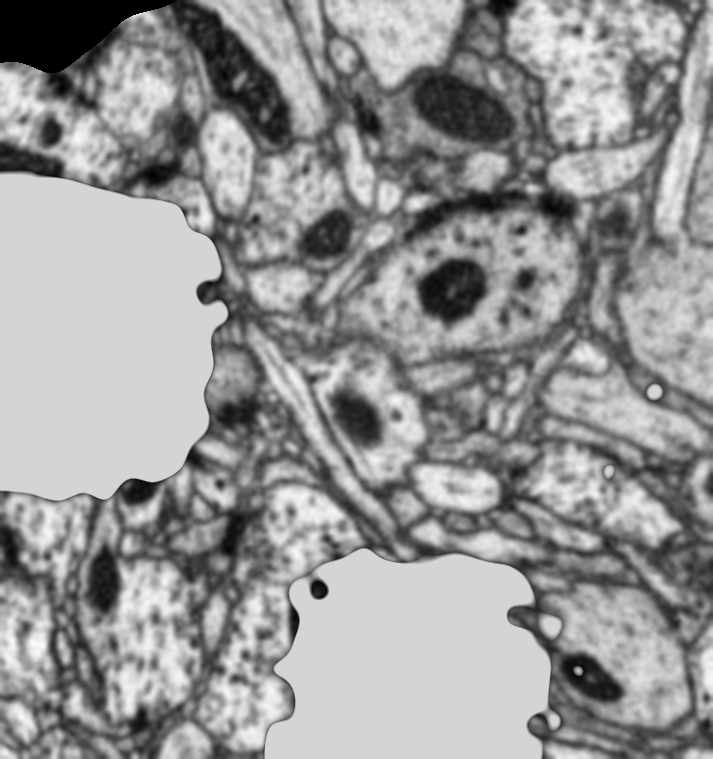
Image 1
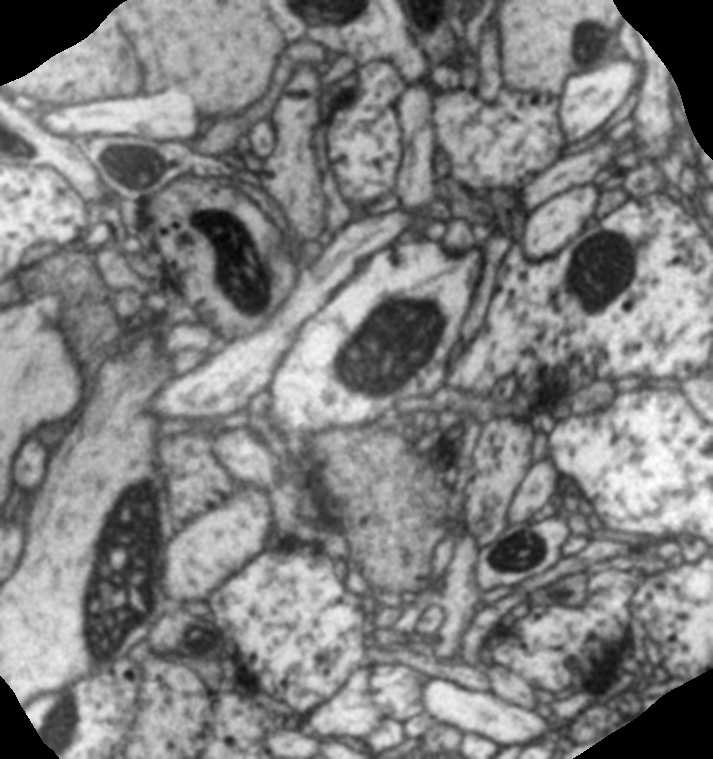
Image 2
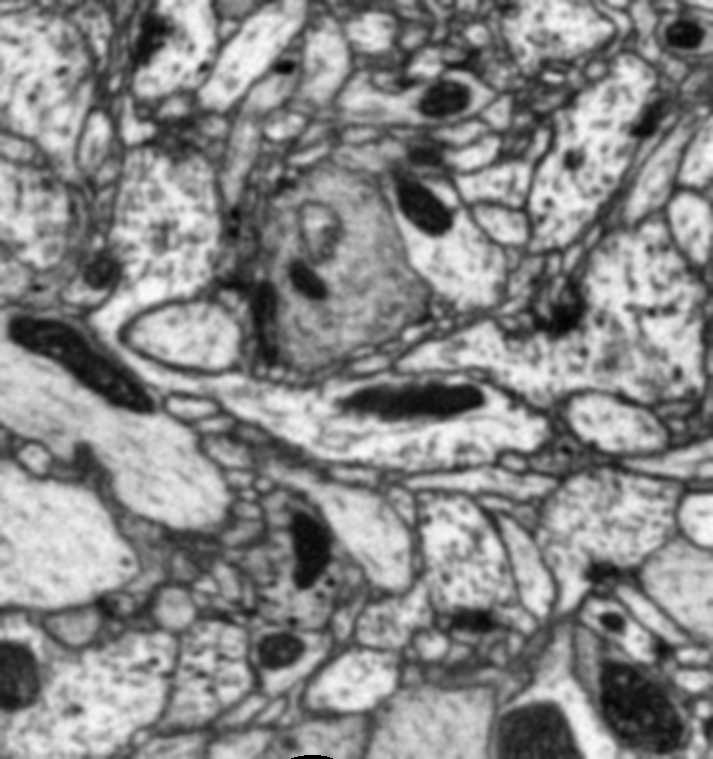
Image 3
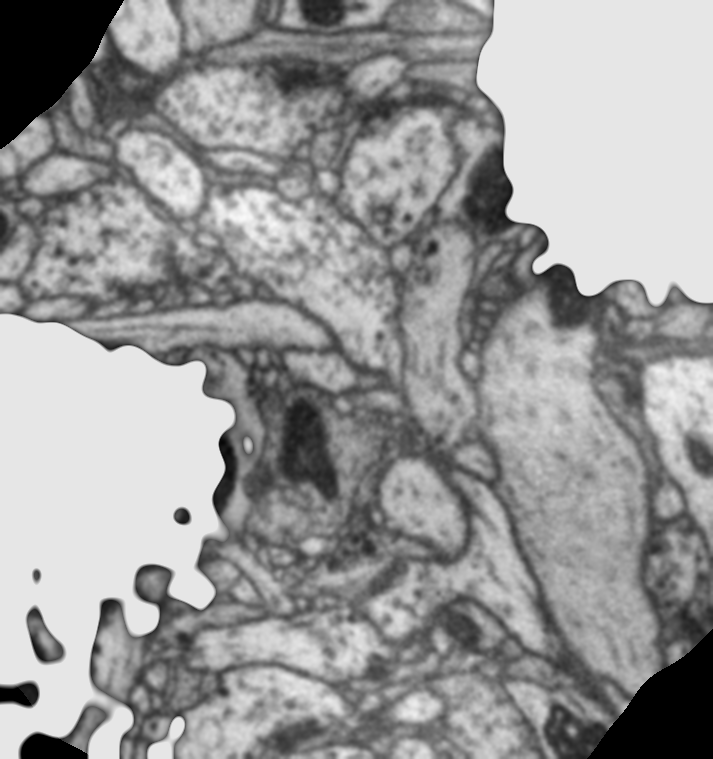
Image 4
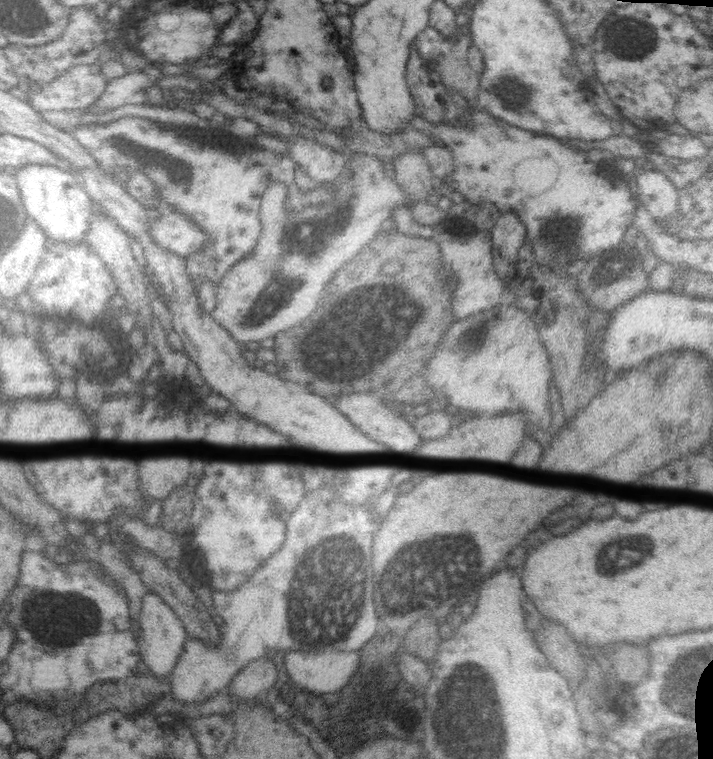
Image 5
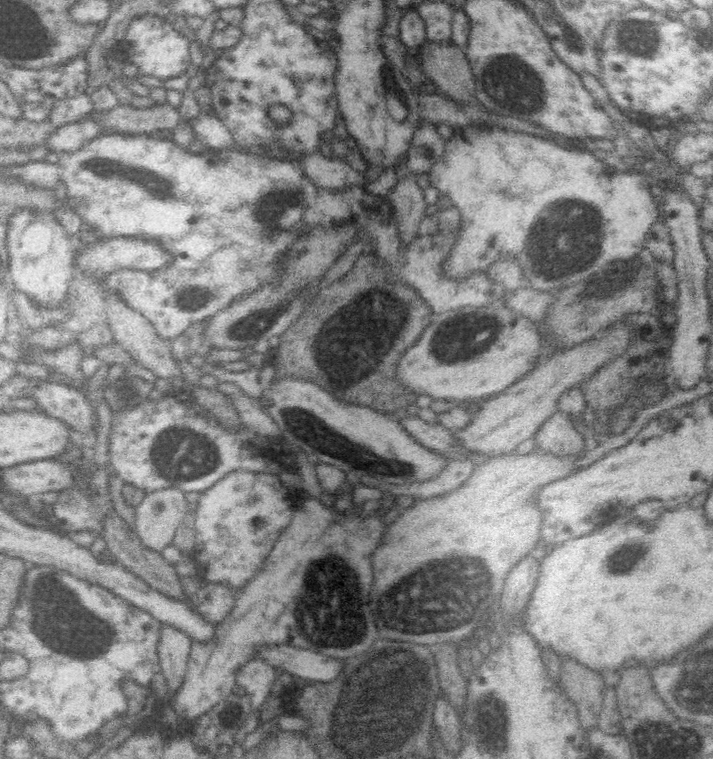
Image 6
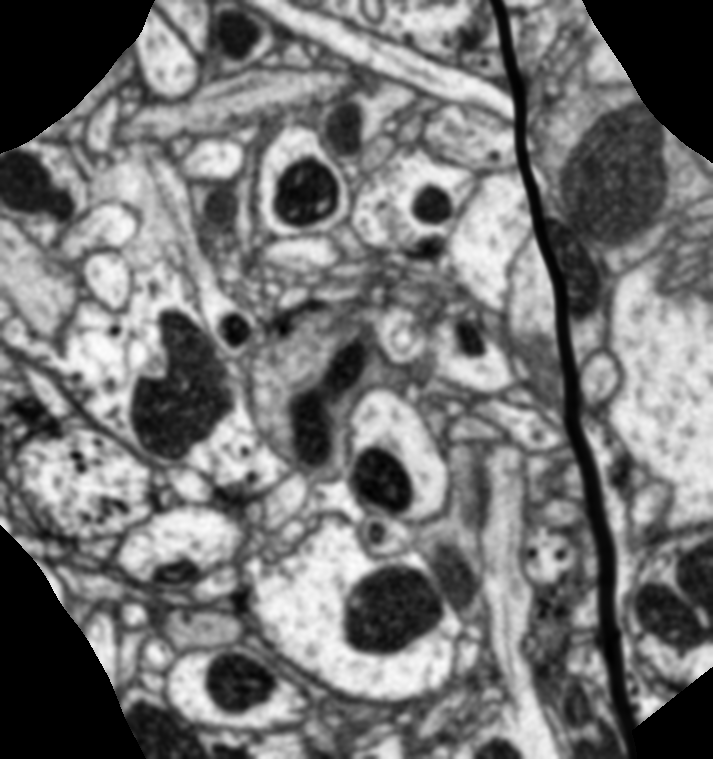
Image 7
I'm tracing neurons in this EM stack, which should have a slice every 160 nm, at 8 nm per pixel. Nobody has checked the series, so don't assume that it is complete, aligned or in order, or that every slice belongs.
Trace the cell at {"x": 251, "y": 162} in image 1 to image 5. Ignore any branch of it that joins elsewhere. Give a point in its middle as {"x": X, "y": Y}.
{"x": 494, "y": 362}

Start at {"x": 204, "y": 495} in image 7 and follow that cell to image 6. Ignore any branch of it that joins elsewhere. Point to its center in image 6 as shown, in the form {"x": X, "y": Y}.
{"x": 323, "y": 173}

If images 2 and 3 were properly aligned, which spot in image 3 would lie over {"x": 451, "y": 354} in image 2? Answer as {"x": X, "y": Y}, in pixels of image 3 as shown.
{"x": 453, "y": 367}

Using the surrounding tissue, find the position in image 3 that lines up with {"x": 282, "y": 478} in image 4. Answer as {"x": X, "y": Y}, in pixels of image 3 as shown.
{"x": 366, "y": 261}

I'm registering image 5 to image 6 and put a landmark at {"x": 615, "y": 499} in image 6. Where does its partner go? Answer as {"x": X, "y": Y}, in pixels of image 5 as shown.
{"x": 596, "y": 504}

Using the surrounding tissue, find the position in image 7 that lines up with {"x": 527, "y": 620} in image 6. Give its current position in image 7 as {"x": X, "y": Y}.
{"x": 644, "y": 340}

